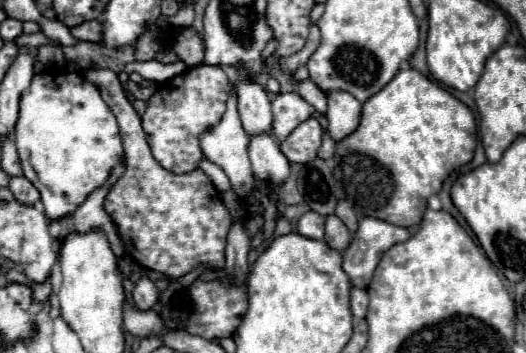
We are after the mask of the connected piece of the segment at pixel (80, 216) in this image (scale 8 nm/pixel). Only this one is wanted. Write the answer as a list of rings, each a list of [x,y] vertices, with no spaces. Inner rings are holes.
[[[120,163],[118,167],[114,167],[114,171],[112,171],[110,179],[104,183],[104,187],[100,187],[94,195],[90,195],[90,197],[86,199],[86,203],[82,203],[82,205],[76,209],[76,213],[72,215],[72,219],[74,219],[74,231],[76,231],[76,233],[102,231],[102,233],[106,235],[106,239],[110,241],[112,251],[114,251],[118,257],[124,255],[124,247],[122,247],[122,241],[120,241],[120,237],[118,237],[118,231],[116,231],[112,219],[108,217],[108,213],[106,213],[104,207],[102,207],[102,201],[104,201],[104,197],[106,197],[106,191],[110,189],[110,185],[122,175],[122,171],[124,171],[124,163]]]

